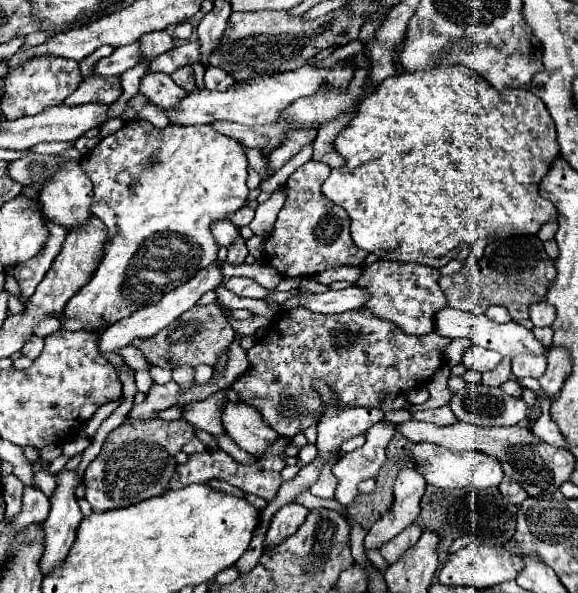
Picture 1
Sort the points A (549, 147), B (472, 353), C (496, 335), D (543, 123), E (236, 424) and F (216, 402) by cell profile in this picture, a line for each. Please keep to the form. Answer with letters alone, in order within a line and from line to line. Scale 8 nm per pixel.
A D
B
C
E
F

